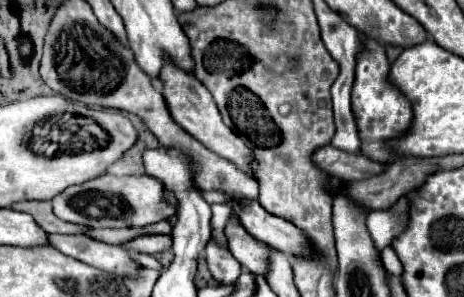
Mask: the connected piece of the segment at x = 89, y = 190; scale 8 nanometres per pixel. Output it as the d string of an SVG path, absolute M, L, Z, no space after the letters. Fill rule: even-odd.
M105 174L91 182L69 186L61 194L57 194L51 200L51 204L53 204L53 214L57 218L65 222L73 222L73 224L83 224L89 228L139 228L139 226L161 222L177 214L177 206L165 198L161 182L149 176ZM87 206L101 206L103 208L101 218L89 216Z

